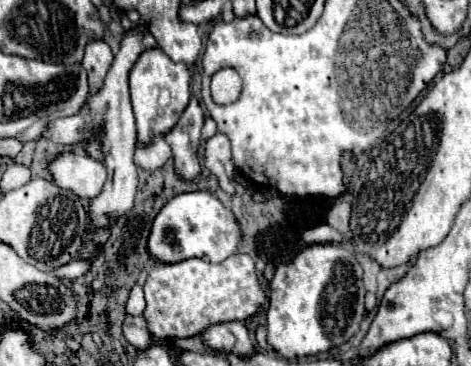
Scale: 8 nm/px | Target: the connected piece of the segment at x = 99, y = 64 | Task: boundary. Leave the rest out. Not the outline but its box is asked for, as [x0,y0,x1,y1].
[82,39,114,93]

